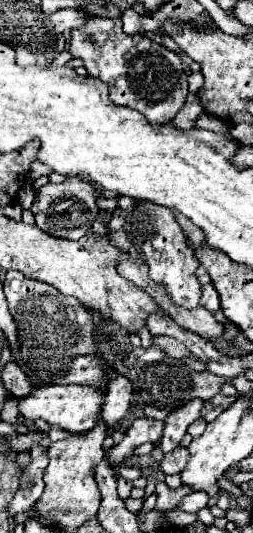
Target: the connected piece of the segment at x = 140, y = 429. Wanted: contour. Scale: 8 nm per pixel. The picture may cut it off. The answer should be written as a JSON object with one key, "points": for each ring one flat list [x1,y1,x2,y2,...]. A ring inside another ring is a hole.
{"points":[[138,418,132,422,132,426,128,428,124,440,120,444,116,444,114,448,108,450,106,454,106,460,110,462,116,478,120,478,118,470,120,470,120,464,124,458,132,456,132,452,144,444,144,442,158,442,162,438,162,422,156,422,156,420,150,420,150,418]]}

